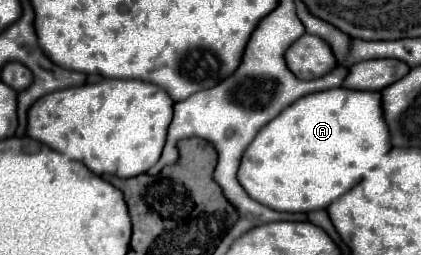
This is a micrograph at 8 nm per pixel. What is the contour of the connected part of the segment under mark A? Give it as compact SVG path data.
M336 87L300 97L280 113L280 117L274 117L266 127L262 127L240 159L238 181L254 201L270 209L308 213L314 209L326 209L330 201L338 199L346 189L352 189L390 149L390 131L386 131L386 121L382 121L382 101L378 93L358 93Z

